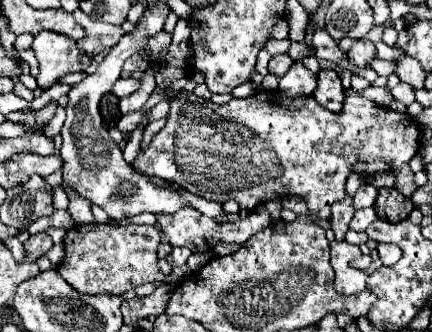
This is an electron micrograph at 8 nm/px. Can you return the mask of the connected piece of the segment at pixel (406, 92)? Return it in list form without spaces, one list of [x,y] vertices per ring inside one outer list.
[[[400,82],[396,88],[392,88],[392,96],[394,96],[396,100],[404,102],[406,106],[414,102],[414,90],[412,90],[408,84],[402,84],[402,82]]]

